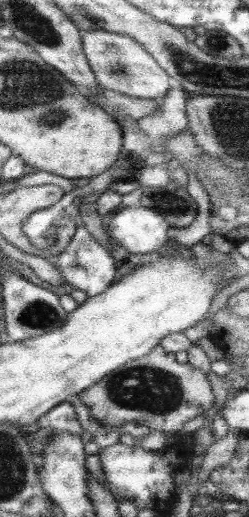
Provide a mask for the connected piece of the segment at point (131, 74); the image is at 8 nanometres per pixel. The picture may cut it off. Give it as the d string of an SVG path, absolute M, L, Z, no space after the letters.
M101 29L89 30L81 38L81 50L99 87L123 96L159 100L172 83L166 72L131 37Z

